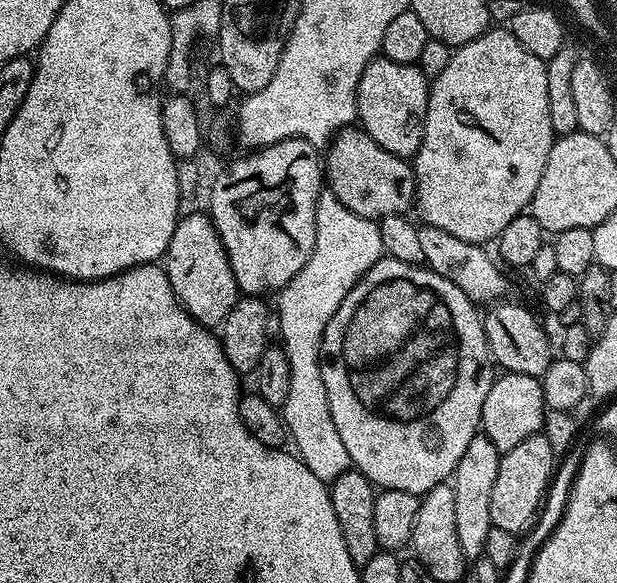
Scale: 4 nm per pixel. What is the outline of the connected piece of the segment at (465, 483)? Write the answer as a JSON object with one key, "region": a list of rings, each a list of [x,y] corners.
{"region":[[[477,435],[470,439],[462,459],[458,459],[450,484],[454,491],[454,523],[458,526],[458,543],[462,543],[465,558],[473,559],[483,554],[486,535],[490,535],[493,523],[490,519],[490,491],[494,491],[494,479],[498,479],[502,454],[490,439]]]}

